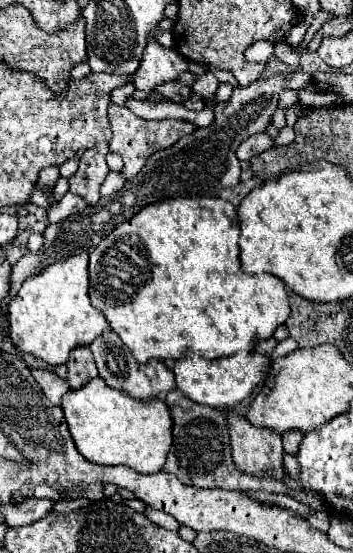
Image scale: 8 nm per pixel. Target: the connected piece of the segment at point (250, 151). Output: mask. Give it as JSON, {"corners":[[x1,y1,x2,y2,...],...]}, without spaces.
{"corners":[[260,133,260,135,254,135,254,137,248,137,246,141,242,141,242,145,238,147,236,151,236,157,240,161,248,161,252,159,254,155,266,151,272,147,272,139,266,135,266,133]]}

